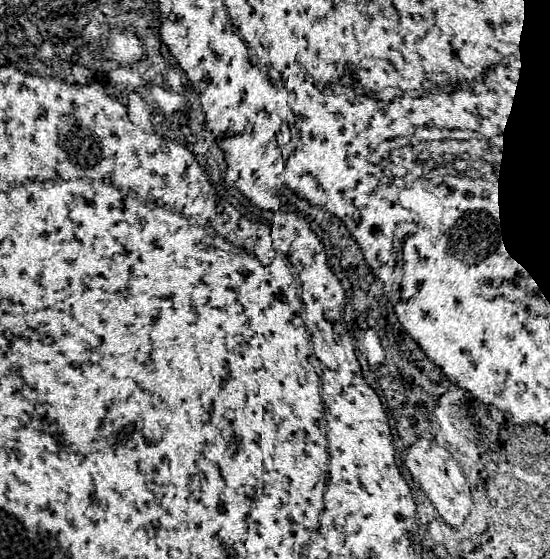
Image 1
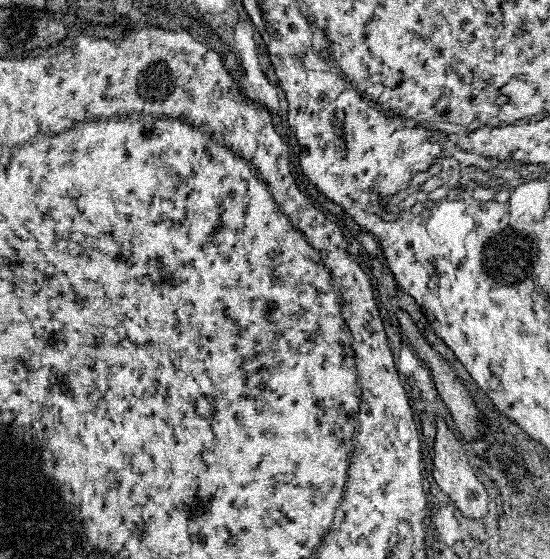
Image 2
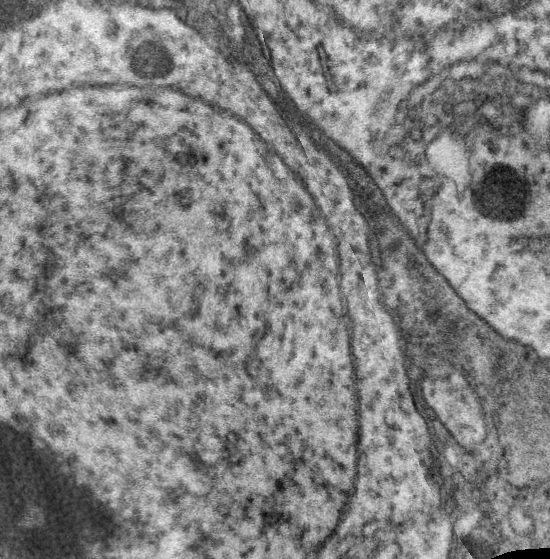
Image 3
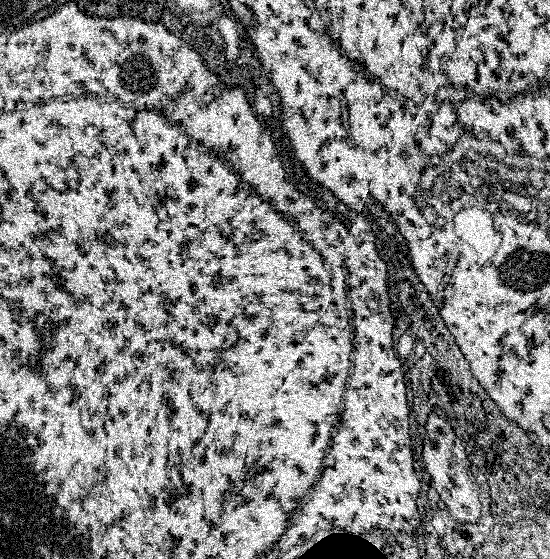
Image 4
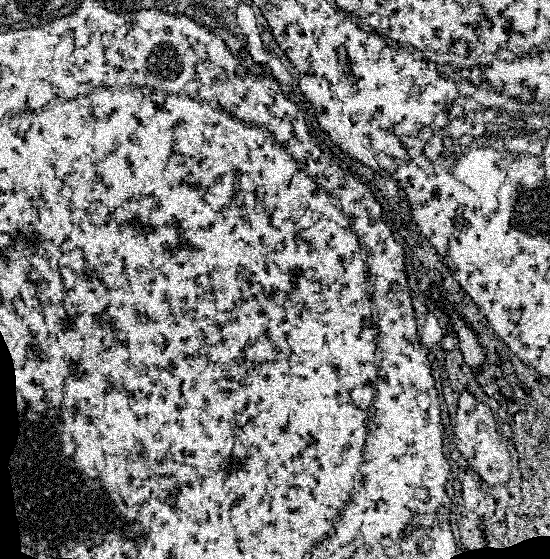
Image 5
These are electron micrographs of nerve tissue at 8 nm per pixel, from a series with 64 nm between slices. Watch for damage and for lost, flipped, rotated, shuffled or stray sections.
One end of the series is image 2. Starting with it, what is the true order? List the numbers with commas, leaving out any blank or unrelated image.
2, 5, 4, 3, 1

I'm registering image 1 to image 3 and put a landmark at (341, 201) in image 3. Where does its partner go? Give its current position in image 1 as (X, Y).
(312, 265)

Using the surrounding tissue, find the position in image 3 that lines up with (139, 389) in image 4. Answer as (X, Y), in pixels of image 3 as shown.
(165, 386)

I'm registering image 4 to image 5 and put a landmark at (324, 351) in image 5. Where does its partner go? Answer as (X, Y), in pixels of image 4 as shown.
(278, 363)

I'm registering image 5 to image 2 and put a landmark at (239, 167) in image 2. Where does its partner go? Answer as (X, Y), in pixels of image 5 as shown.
(253, 136)

